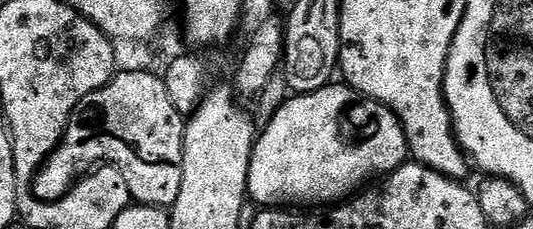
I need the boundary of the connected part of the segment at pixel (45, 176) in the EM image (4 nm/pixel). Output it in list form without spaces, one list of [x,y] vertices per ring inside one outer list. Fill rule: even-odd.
[[[131,71],[118,72],[99,91],[87,95],[71,115],[63,139],[57,149],[45,160],[45,164],[33,174],[33,193],[40,201],[60,201],[82,177],[98,167],[117,169],[127,179],[130,198],[138,205],[154,205],[168,210],[179,199],[179,187],[183,187],[183,147],[187,121],[175,111],[167,96],[164,80],[157,73]]]

